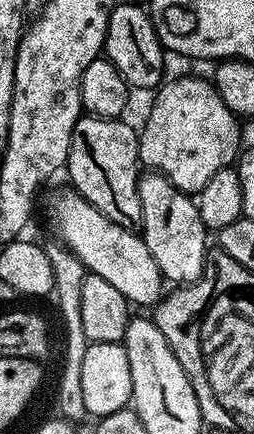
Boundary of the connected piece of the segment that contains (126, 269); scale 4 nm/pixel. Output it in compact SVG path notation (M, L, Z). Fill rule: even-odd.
M72 189L53 195L45 203L45 219L53 226L56 238L79 261L83 261L86 272L103 277L103 281L111 281L119 293L129 300L130 304L146 309L161 302L163 276L159 265L155 265L155 257L151 257L151 249L147 249L144 239L135 231L123 229L123 225L115 225L99 209L95 209L85 198Z

